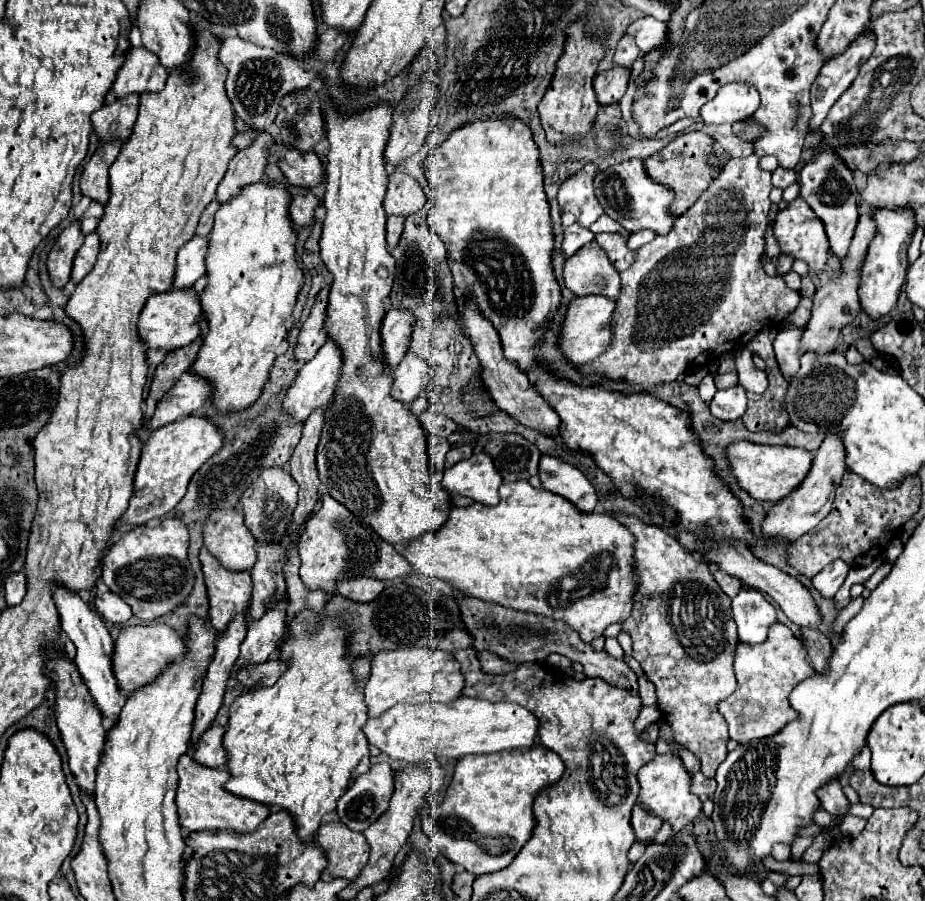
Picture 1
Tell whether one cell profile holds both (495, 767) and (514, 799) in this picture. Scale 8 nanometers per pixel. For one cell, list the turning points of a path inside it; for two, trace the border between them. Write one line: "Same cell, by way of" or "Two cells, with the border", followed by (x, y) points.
Same cell, by way of (507, 792)

